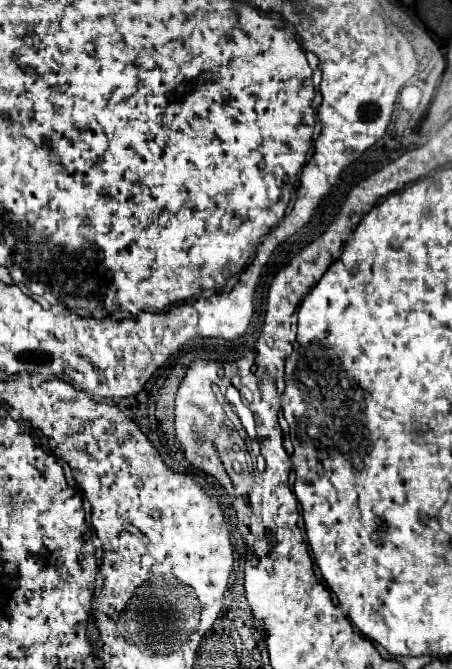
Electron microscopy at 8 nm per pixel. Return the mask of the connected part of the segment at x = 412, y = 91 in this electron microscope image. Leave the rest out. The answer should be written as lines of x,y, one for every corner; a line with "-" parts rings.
406,86
402,92
400,92
400,104
402,108
406,110
414,110
420,102
420,90
416,86

